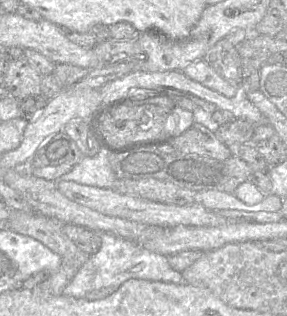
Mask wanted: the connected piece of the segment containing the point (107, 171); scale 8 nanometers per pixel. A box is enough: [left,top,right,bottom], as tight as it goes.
[55,149,118,189]

